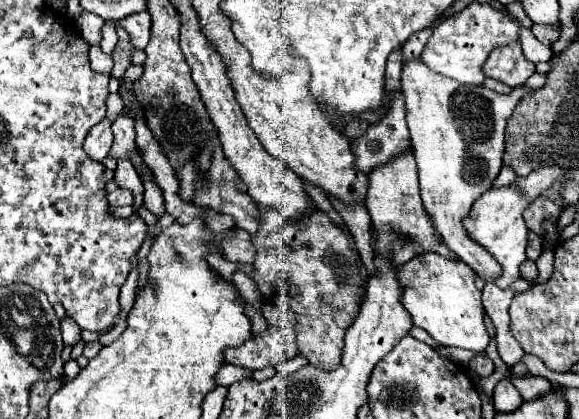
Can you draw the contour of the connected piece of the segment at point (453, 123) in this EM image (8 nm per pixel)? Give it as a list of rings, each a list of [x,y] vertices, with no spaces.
[[[420,59],[408,61],[402,67],[402,91],[406,97],[406,121],[412,137],[412,149],[418,163],[420,177],[420,195],[428,215],[434,221],[434,227],[442,235],[444,243],[466,263],[470,265],[480,279],[484,279],[482,303],[486,315],[496,327],[496,343],[502,361],[512,367],[524,357],[524,349],[516,343],[510,331],[508,305],[514,297],[512,289],[500,289],[496,277],[502,275],[500,263],[492,253],[484,251],[466,231],[462,221],[468,217],[472,203],[492,187],[494,179],[502,167],[504,155],[504,127],[512,115],[516,103],[528,93],[544,85],[544,75],[534,73],[524,85],[512,89],[508,95],[500,95],[486,87],[472,87],[456,83],[432,69],[428,69]]]

